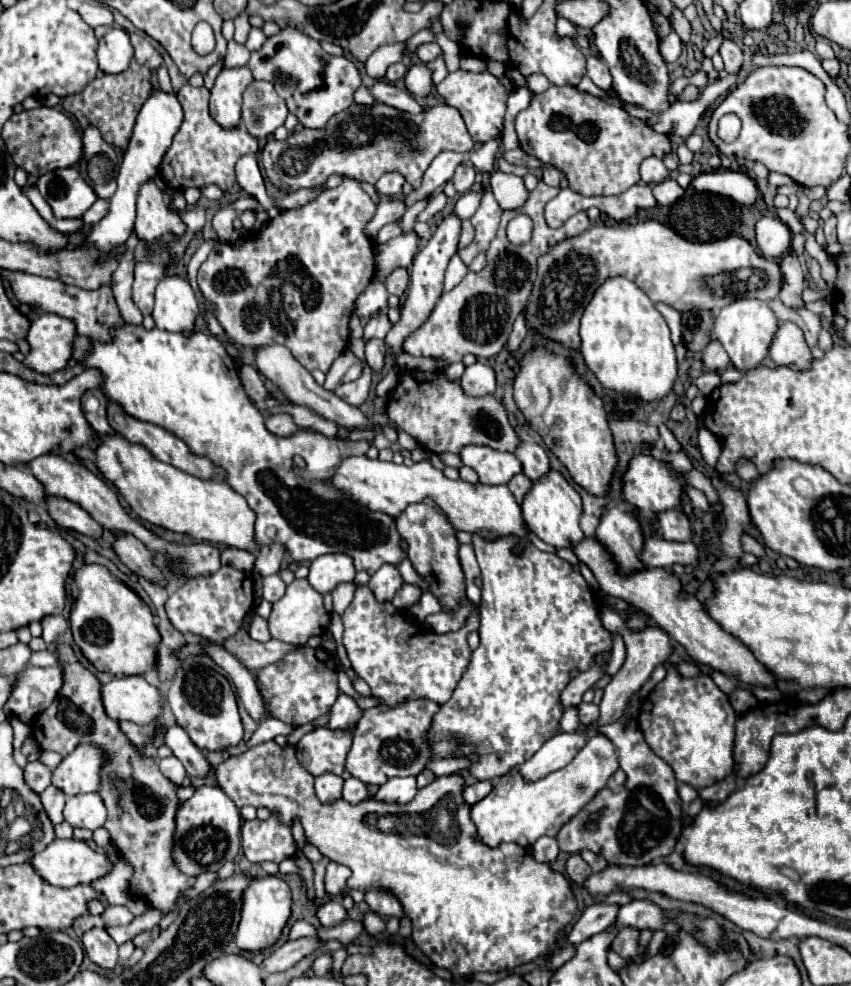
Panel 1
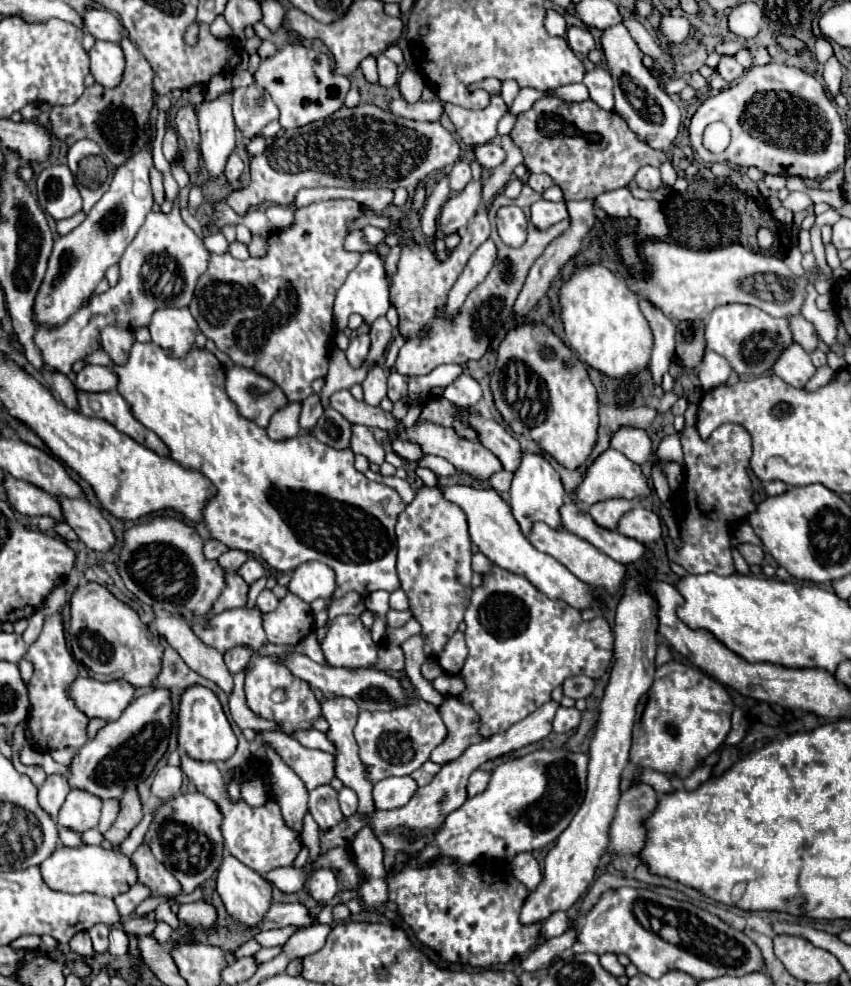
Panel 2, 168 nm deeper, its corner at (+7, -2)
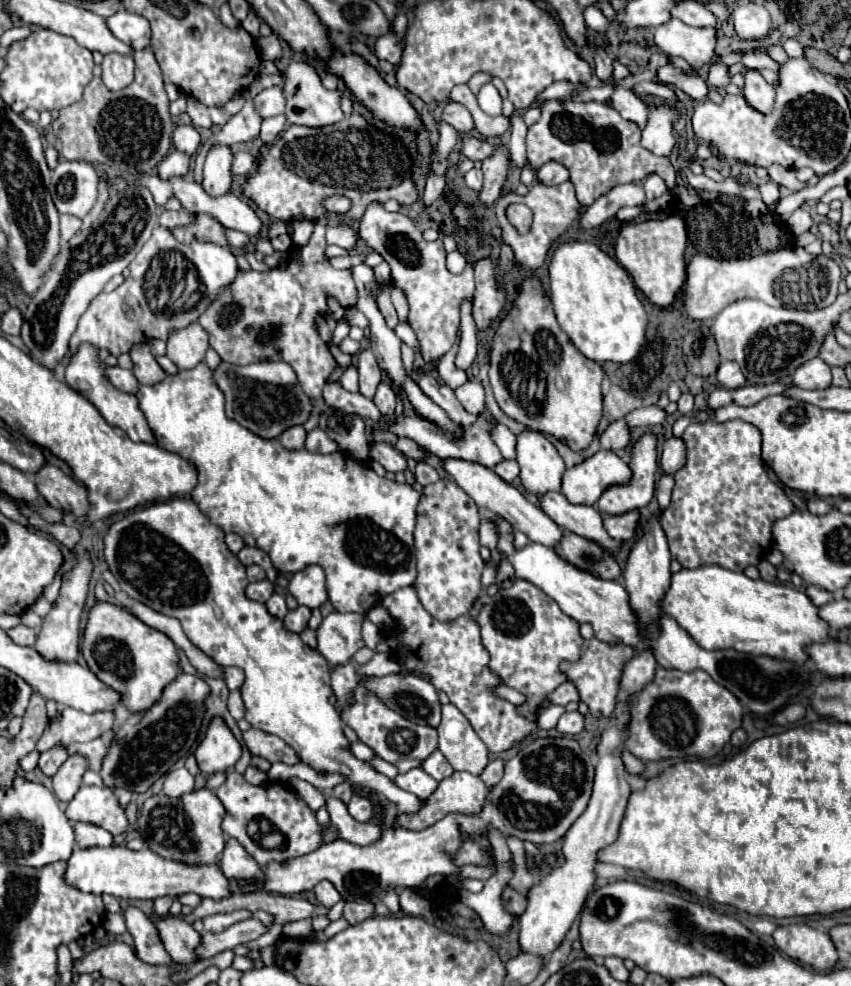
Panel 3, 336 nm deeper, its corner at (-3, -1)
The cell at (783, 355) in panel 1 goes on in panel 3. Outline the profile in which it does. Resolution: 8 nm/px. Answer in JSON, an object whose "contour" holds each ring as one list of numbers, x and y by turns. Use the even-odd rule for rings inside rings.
{"contour":[[818,357,814,361,806,361,806,365,800,365,794,371,794,385,802,389,828,389,832,385,830,367]]}

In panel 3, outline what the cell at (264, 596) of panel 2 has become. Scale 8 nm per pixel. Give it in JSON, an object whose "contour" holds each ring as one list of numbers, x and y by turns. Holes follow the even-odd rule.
{"contour":[[274,593,274,595,266,601,266,607,268,607,268,611,270,611,274,617,278,617,278,619,284,619,286,613,288,613,288,607,286,607,284,597,278,595,278,593]]}

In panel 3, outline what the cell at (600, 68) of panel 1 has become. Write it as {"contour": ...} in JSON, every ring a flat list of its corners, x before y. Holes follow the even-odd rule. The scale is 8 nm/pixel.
{"contour":[[616,87,614,95,612,95,612,103,614,109,628,121,636,123,640,129,646,127,648,123,648,115,650,115,650,105,642,99,638,99,632,91,624,89,624,87]]}

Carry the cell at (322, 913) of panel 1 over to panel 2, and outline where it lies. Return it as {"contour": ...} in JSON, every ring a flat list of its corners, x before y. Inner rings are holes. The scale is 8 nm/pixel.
{"contour":[[272,904,264,920,258,924,260,930,270,928,284,928,284,926,296,926,306,928,316,922,314,916,310,916,310,910,304,904]]}

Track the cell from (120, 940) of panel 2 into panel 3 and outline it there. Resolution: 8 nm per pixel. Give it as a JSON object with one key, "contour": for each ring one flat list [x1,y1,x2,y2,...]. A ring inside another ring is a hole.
{"contour":[[106,913,104,921,102,921,102,927,104,927,108,933,114,933,114,935,122,935,122,933,126,931,126,925,124,925,120,913]]}

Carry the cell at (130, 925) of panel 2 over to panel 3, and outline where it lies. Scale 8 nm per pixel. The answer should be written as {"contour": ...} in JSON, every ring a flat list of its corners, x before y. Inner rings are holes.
{"contour":[[256,891,256,893,234,893,232,897,228,897,226,901,210,901,210,899,202,899,202,903,194,909,192,915,184,917,180,915,184,921,192,923,194,919,202,919,206,915,214,915,214,913,230,913,230,911,236,911,236,909,248,909,248,911,258,911,258,909,264,909,268,913,272,913,276,917,276,923,286,923,286,921,298,921,298,919,304,919,304,917,318,917,318,915,326,915,328,909,320,907,320,905,312,905,308,903,306,899,302,897,286,897,286,895,274,895,274,893,262,893,262,891]]}

